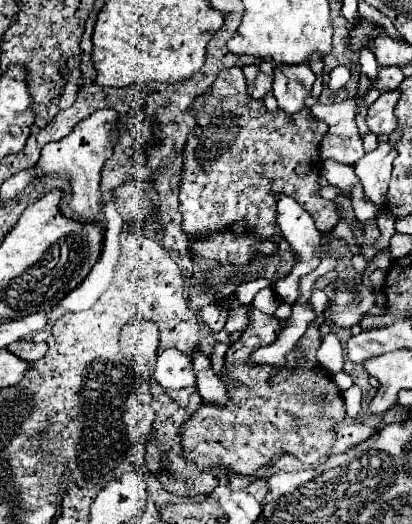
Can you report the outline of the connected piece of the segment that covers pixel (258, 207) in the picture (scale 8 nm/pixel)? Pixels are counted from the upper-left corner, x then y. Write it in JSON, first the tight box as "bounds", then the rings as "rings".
{"bounds":[179,67,339,245],"rings":[[[231,67],[231,69],[223,69],[219,71],[219,77],[217,81],[211,85],[211,89],[201,95],[199,99],[195,99],[193,103],[193,113],[195,113],[195,127],[193,131],[189,133],[189,139],[187,139],[187,145],[183,149],[183,169],[181,169],[181,185],[179,185],[179,211],[183,215],[183,233],[189,237],[189,241],[195,241],[195,239],[207,239],[211,237],[213,233],[223,233],[223,231],[237,231],[237,229],[247,229],[251,231],[257,239],[261,241],[271,241],[275,245],[279,245],[281,241],[281,231],[279,231],[279,225],[277,225],[277,195],[289,195],[293,197],[305,211],[309,211],[309,215],[315,219],[315,227],[321,231],[321,233],[329,233],[331,229],[335,229],[335,225],[339,223],[339,213],[333,205],[333,201],[329,199],[323,199],[319,195],[319,167],[323,165],[323,161],[319,159],[319,143],[323,139],[323,135],[327,133],[327,125],[323,121],[315,121],[311,119],[311,113],[307,109],[295,113],[295,115],[287,115],[285,111],[275,111],[275,113],[269,113],[263,105],[261,99],[253,99],[249,93],[247,93],[247,83],[245,83],[245,77],[243,77],[243,71],[239,67]]]}

